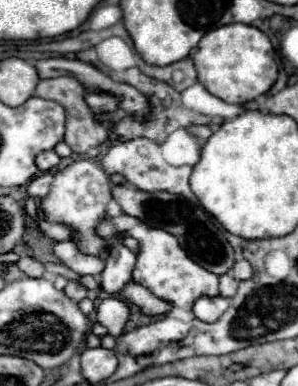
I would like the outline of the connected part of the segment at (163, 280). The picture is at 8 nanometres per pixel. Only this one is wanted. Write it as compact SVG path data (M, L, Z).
M119 215L119 217L113 217L113 219L105 219L105 221L99 223L97 231L107 241L113 241L115 235L135 237L141 245L141 251L137 253L137 265L135 265L135 271L133 271L133 281L141 283L153 295L157 295L159 299L171 303L173 307L181 307L185 311L191 311L195 299L199 299L203 295L215 297L219 293L219 277L215 273L209 273L201 265L193 263L181 251L181 245L177 243L177 239L171 233L167 233L163 229L153 229L153 227L141 223L139 219L133 219L129 215Z

